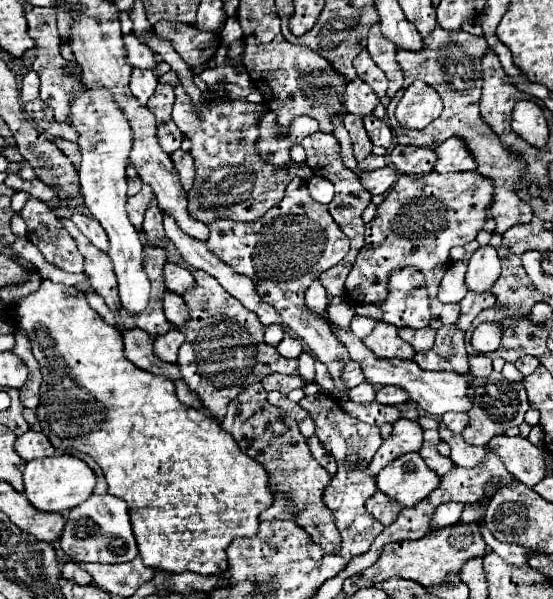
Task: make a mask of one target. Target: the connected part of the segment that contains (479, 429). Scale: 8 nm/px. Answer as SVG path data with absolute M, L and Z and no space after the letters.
M492 371L488 377L472 377L468 385L468 395L476 395L472 399L472 409L468 411L468 425L464 429L464 441L472 445L486 445L492 437L504 435L506 429L518 427L524 421L524 413L530 409L524 385L520 381L506 381L502 373Z

